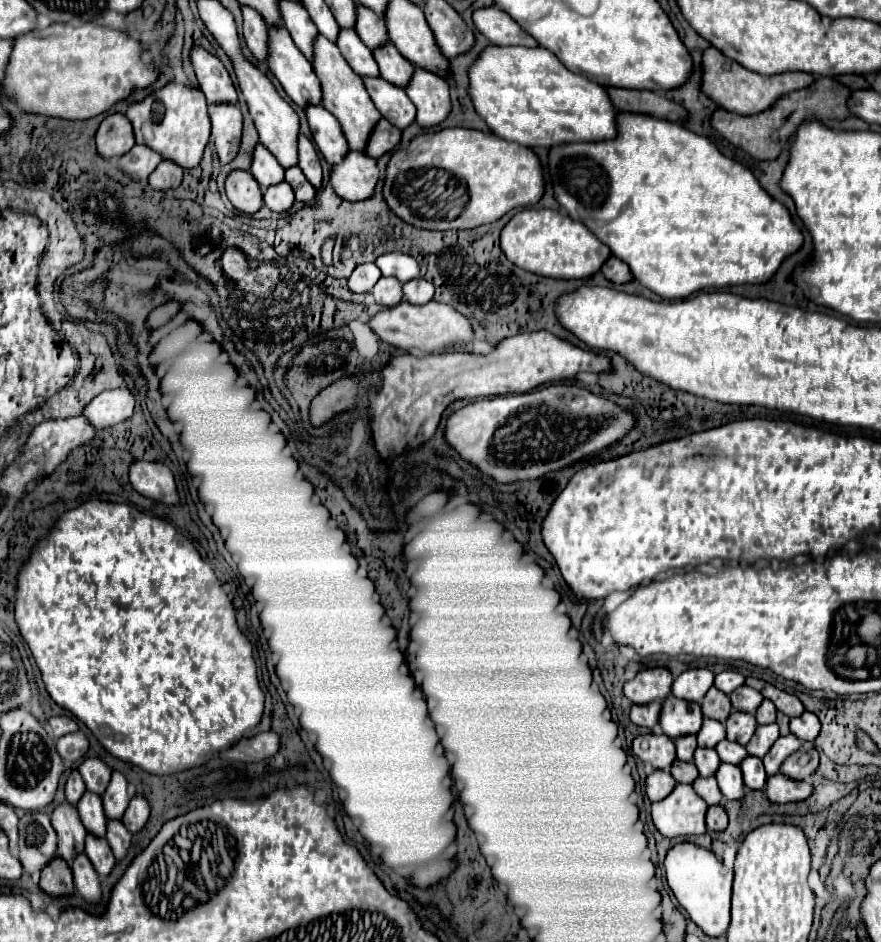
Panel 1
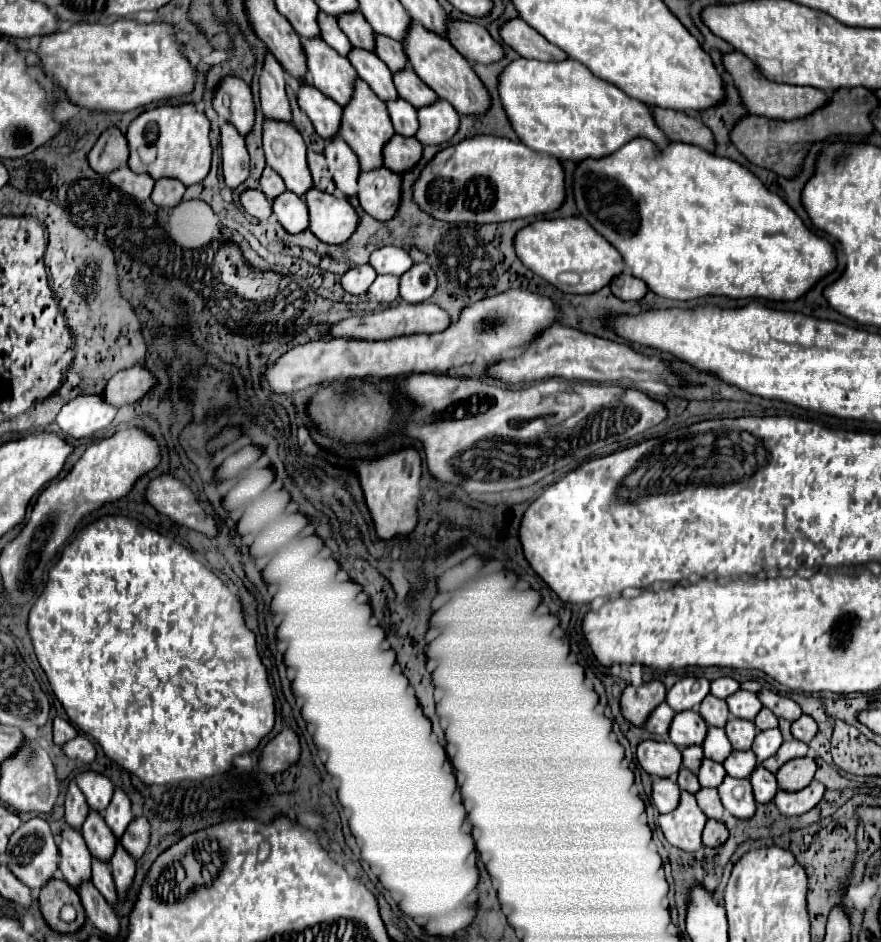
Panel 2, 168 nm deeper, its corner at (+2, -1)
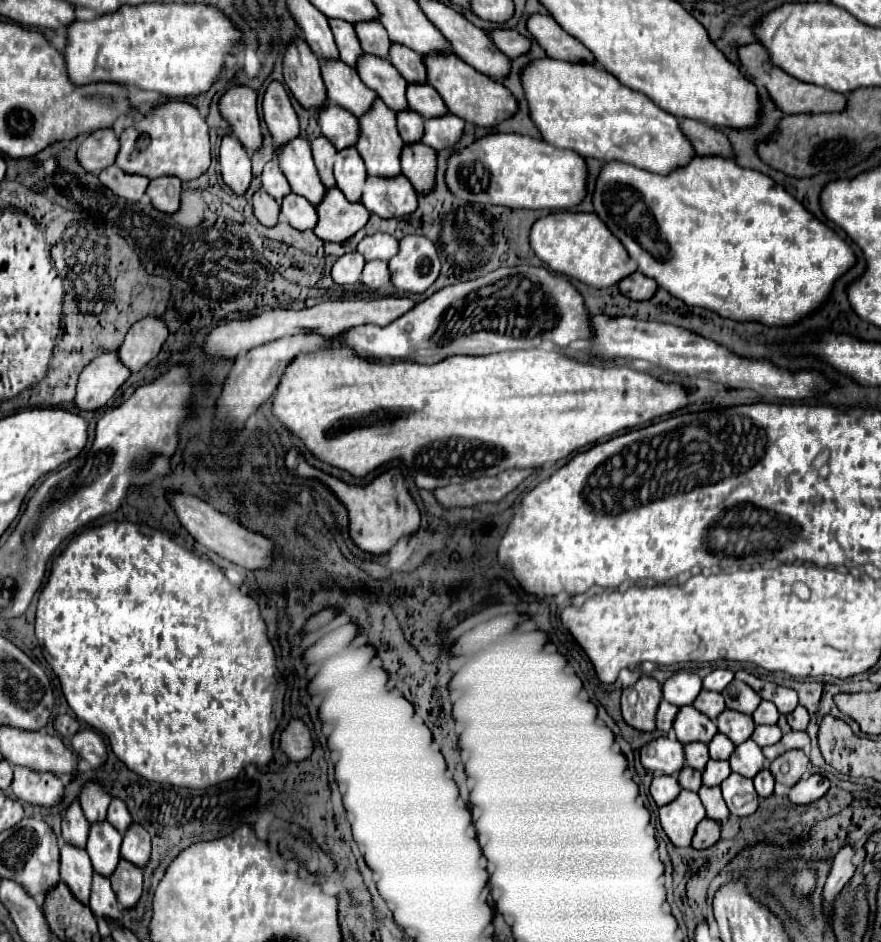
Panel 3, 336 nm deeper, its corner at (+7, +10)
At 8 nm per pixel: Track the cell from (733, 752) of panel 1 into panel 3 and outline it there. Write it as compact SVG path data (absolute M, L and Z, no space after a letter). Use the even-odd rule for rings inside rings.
M749 739L735 749L729 763L735 773L753 779L761 769L765 769L765 755L763 755L761 747Z

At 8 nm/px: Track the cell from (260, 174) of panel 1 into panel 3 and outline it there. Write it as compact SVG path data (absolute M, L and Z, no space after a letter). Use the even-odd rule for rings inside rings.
M277 159L269 161L263 169L263 175L261 175L261 181L263 181L263 189L275 197L277 201L281 201L281 197L285 197L287 193L291 193L291 187L289 187L289 181L285 179L285 175L281 173L279 165L277 165Z

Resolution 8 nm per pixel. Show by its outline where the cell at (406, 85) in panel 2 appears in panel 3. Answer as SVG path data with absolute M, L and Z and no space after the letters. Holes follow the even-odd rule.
M409 85L407 101L409 101L409 107L421 113L423 119L441 117L441 113L447 113L445 103L441 101L441 95L431 85Z

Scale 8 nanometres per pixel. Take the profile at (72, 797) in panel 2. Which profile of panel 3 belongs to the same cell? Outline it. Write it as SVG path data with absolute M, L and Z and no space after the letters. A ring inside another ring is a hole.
M73 801L71 807L67 809L65 817L63 817L63 823L61 823L61 839L67 845L85 849L87 837L89 837L89 825L87 825L87 821L83 817L79 801Z

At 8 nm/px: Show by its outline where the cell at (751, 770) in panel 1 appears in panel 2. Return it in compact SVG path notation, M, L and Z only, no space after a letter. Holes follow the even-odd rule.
M758 766L754 770L754 776L750 778L750 784L752 784L752 790L754 790L754 798L756 802L770 802L778 790L778 784L776 784L776 778L772 772L766 772L766 768Z

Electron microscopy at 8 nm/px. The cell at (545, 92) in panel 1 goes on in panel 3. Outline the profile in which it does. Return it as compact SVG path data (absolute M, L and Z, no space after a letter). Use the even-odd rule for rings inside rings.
M539 59L523 69L523 87L529 101L531 119L537 123L541 137L561 149L573 149L581 157L593 157L603 163L621 161L633 167L669 175L673 169L689 165L697 155L687 135L681 131L677 117L657 107L647 95L625 87L613 73L591 63L567 63L557 59Z

